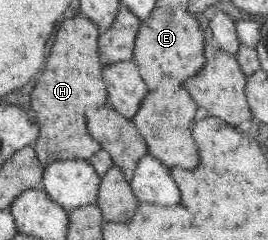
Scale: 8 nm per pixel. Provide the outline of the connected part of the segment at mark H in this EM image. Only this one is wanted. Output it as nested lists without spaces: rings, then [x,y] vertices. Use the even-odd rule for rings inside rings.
[[[85,16],[65,20],[59,30],[45,72],[31,92],[31,108],[35,110],[39,138],[31,145],[43,167],[55,160],[81,159],[88,161],[101,150],[101,145],[88,133],[85,109],[107,102],[103,70],[97,54],[98,26]]]

